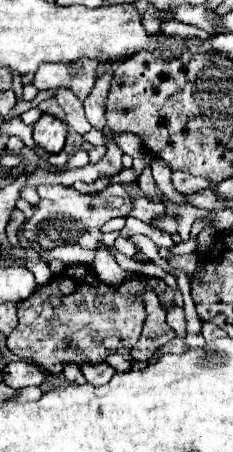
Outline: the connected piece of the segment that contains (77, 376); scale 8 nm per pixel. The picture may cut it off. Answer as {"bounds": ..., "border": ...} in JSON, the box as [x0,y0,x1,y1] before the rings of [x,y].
{"bounds":[63,364,85,384],"border":[[[65,364],[65,368],[63,368],[63,376],[65,376],[69,382],[85,384],[85,378],[83,378],[83,374],[81,374],[81,370],[79,370],[77,364]]]}

